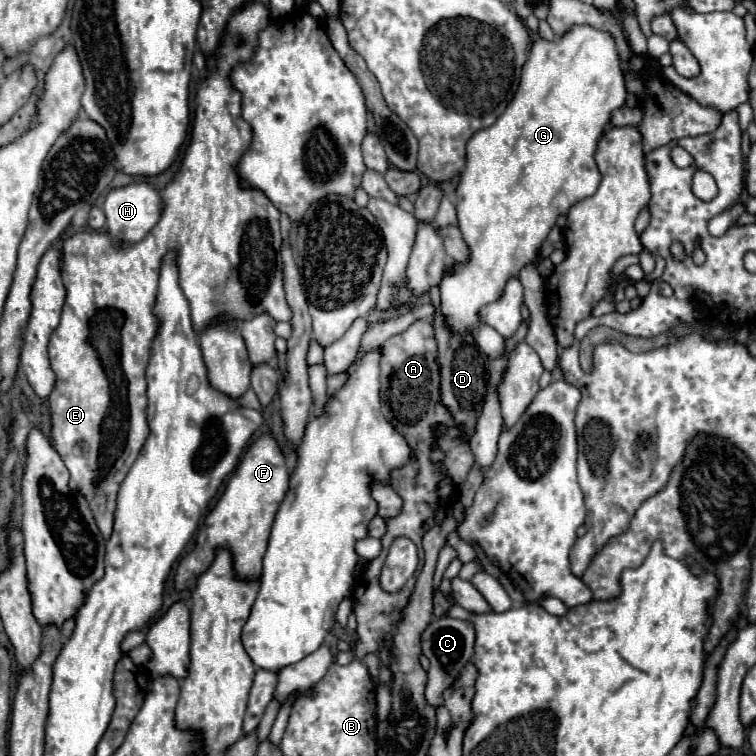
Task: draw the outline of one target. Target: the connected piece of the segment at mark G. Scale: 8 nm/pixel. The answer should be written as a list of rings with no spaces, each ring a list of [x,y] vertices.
[[[576,25],[556,41],[534,41],[530,57],[522,67],[520,87],[514,99],[494,125],[476,131],[466,145],[466,169],[456,187],[456,215],[458,229],[470,249],[470,261],[466,261],[466,265],[452,261],[442,275],[440,309],[446,313],[450,329],[458,329],[458,333],[470,329],[470,333],[474,333],[474,329],[480,327],[480,309],[498,301],[504,295],[508,279],[518,277],[530,261],[538,265],[542,277],[548,277],[554,271],[550,259],[538,257],[538,249],[542,249],[542,241],[546,241],[560,213],[568,213],[574,203],[596,193],[600,171],[594,163],[594,151],[610,121],[610,113],[620,109],[624,101],[624,73],[610,33],[588,25]]]

